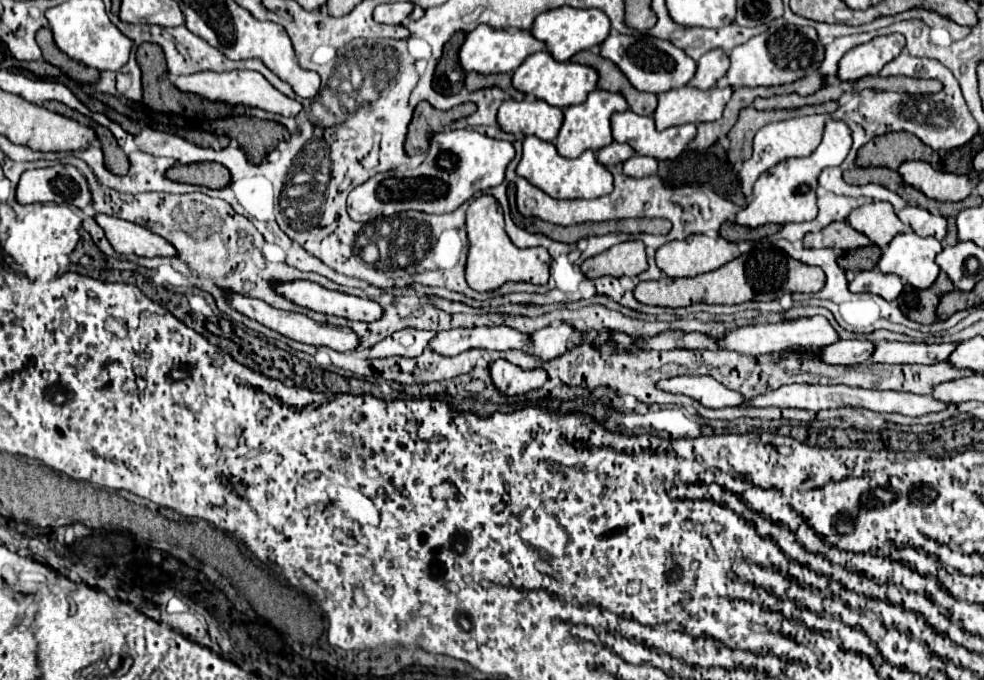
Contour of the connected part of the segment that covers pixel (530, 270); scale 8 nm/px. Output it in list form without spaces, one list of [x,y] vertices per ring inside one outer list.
[[[479,195],[471,201],[467,209],[467,235],[469,253],[465,263],[465,279],[475,291],[495,291],[507,281],[527,281],[535,285],[545,285],[549,279],[551,257],[545,247],[515,247],[503,227],[503,211],[493,195]]]

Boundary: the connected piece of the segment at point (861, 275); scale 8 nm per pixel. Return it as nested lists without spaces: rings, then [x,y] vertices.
[[[879,269],[859,271],[855,279],[849,283],[851,293],[875,293],[881,295],[887,301],[893,301],[899,297],[903,289],[903,283],[893,273],[881,273]]]

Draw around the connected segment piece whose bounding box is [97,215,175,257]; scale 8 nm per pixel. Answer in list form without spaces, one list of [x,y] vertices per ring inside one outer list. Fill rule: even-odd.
[[[97,215],[97,223],[105,229],[105,235],[117,253],[123,253],[123,255],[135,253],[141,257],[175,255],[175,247],[171,243],[167,243],[159,235],[153,235],[141,225],[135,225],[117,217],[107,217],[107,215]]]

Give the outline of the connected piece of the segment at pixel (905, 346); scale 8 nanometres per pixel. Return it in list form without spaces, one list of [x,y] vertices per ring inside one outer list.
[[[877,343],[873,361],[875,363],[921,363],[921,365],[935,365],[947,361],[949,355],[955,351],[959,343],[941,343],[941,345],[927,345],[927,343]]]

